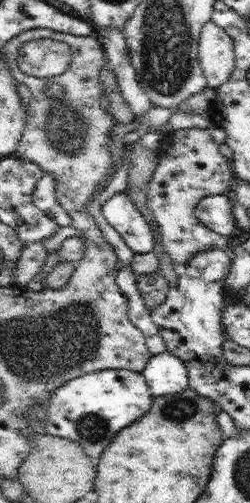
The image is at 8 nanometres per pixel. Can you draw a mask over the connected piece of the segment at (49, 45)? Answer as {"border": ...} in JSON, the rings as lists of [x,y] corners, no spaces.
{"border":[[[46,38],[21,46],[17,67],[21,73],[51,79],[65,74],[71,61],[72,52],[67,43]]]}

